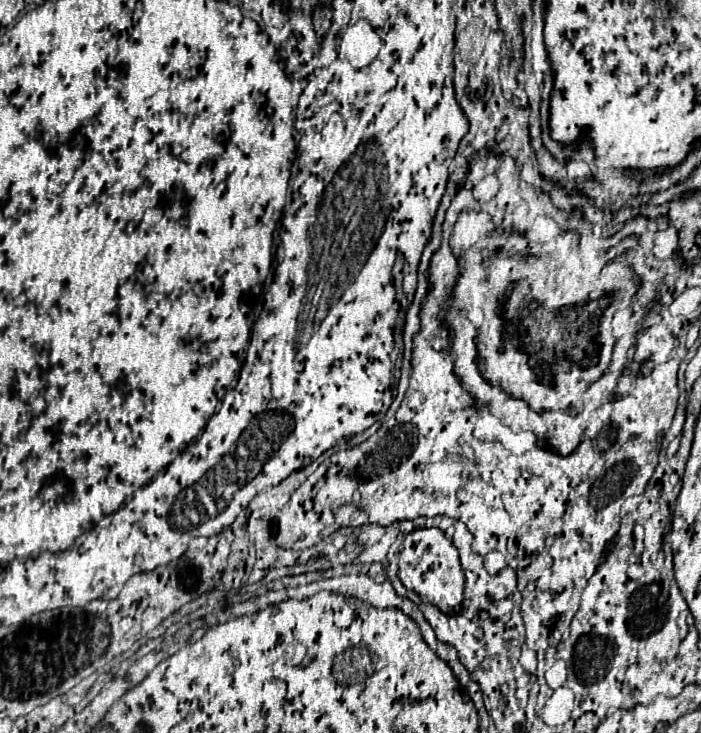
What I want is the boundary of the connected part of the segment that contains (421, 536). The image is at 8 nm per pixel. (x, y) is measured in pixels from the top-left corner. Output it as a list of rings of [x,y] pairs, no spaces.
[[[420,528],[404,536],[398,552],[398,578],[406,590],[420,594],[438,610],[454,612],[464,602],[464,570],[458,562],[458,548],[436,528]]]

